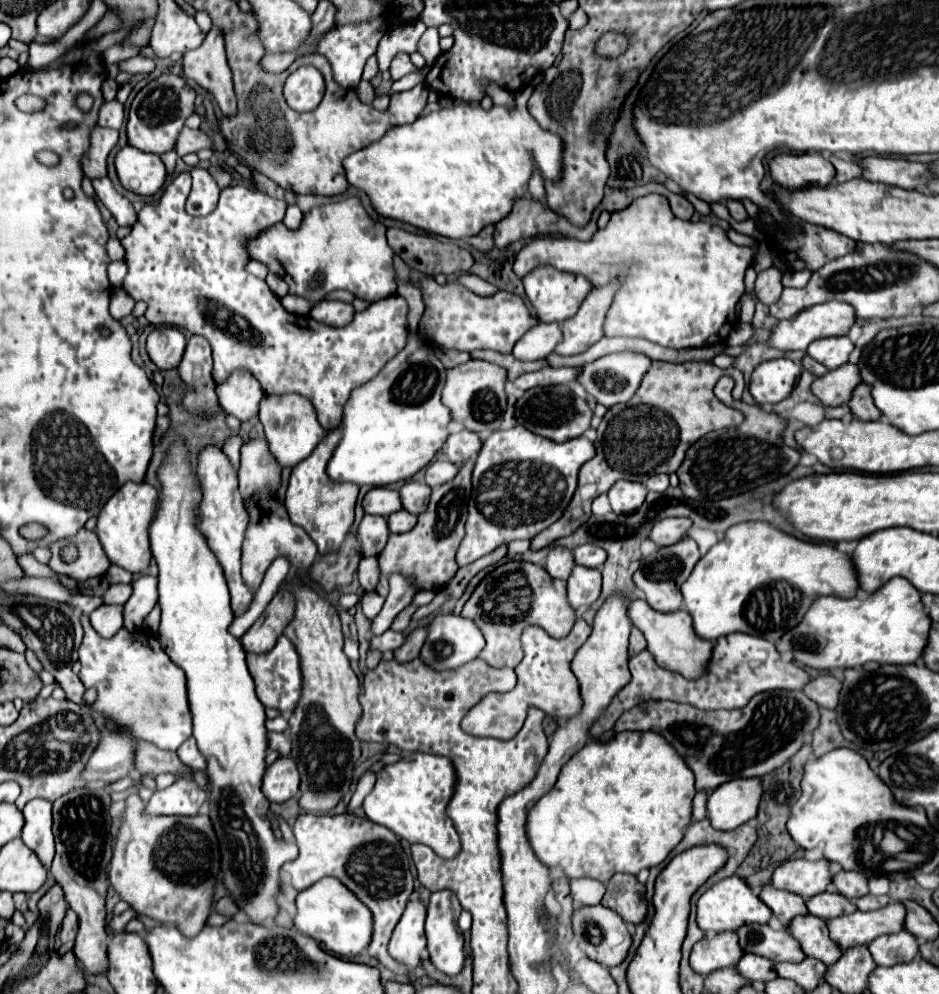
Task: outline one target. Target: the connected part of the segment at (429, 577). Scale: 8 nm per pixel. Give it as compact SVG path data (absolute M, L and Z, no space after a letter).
M474 458L464 462L464 466L460 468L460 472L452 482L446 482L432 490L428 510L418 516L418 524L410 532L390 534L388 544L380 554L382 578L376 586L376 592L380 596L388 594L388 576L392 572L414 576L418 588L432 588L432 590L444 588L454 578L454 574L458 572L458 564L454 556L464 538L464 522L468 514L466 508L472 492L472 468L474 468Z

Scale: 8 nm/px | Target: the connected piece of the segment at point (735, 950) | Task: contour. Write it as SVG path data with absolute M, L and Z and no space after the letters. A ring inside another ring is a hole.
M720 932L712 938L700 940L694 946L690 954L690 966L700 976L710 976L710 972L716 972L718 968L736 966L742 954L744 952L734 932Z

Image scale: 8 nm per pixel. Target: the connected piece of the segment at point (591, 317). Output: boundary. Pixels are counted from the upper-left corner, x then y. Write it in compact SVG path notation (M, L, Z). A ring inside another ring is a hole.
M612 280L610 284L602 288L594 288L588 298L582 302L576 316L562 322L564 342L556 346L556 354L572 356L586 352L592 344L596 344L600 338L604 338L602 326L606 320L606 312L616 296L618 280Z

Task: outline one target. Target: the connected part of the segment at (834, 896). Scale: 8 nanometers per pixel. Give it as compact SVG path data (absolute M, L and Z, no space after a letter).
M838 892L818 894L818 896L810 898L810 900L806 900L806 906L808 906L810 914L814 914L814 916L818 916L822 920L832 920L838 914L850 914L850 912L858 910L854 902L850 902L848 898L844 898Z

